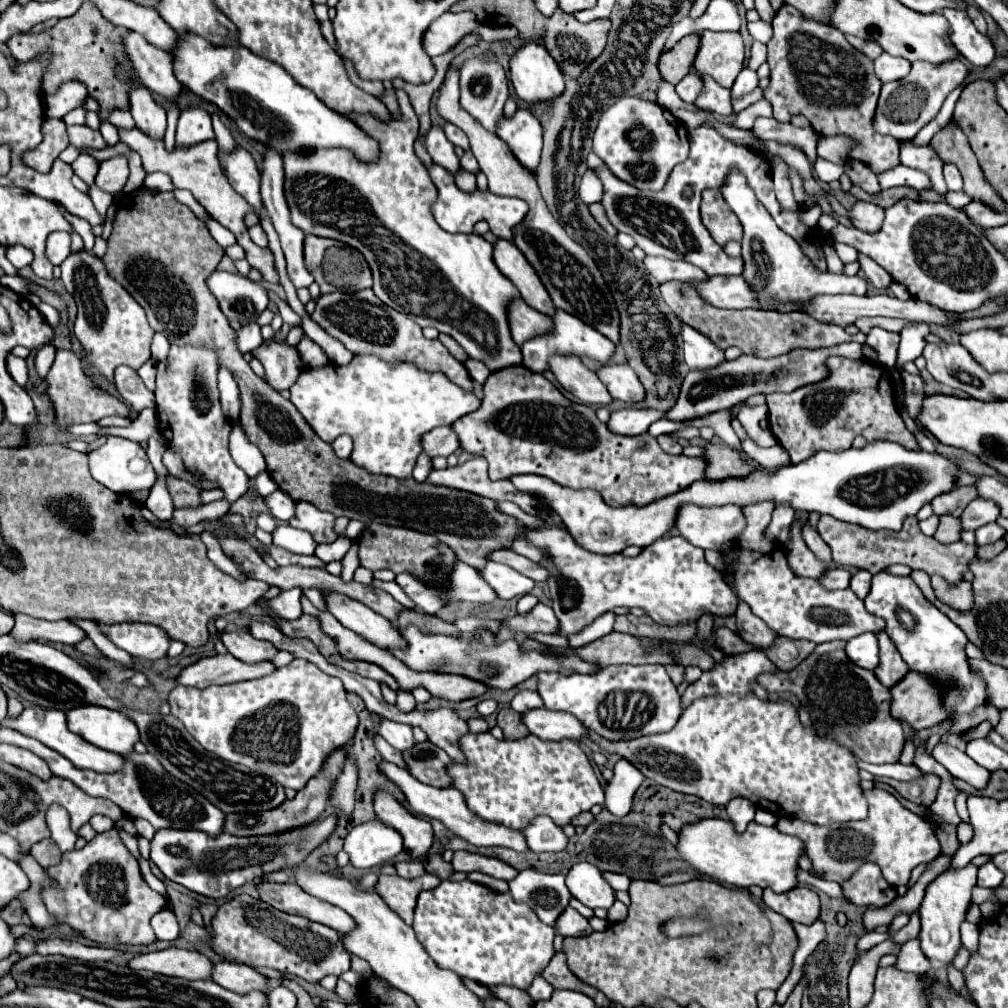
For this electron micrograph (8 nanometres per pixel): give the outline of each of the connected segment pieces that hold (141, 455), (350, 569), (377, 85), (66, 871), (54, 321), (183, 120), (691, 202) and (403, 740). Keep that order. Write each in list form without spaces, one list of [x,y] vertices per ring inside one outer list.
[[[110,436],[106,440],[106,444],[94,452],[88,454],[90,456],[90,472],[92,476],[108,486],[110,490],[116,492],[138,492],[138,490],[148,490],[154,486],[156,482],[156,472],[142,448],[140,442],[128,440],[128,438],[120,438],[120,436]]]
[[[352,540],[350,550],[348,550],[348,552],[346,552],[346,556],[342,558],[342,564],[344,564],[342,580],[344,580],[344,582],[350,582],[350,580],[352,580],[354,570],[360,566],[360,560],[358,560],[358,542],[356,542],[356,540]]]
[[[344,60],[344,62],[346,62],[346,70],[348,70],[348,74],[350,74],[350,78],[352,78],[352,82],[354,82],[354,84],[358,84],[364,92],[368,92],[368,94],[372,94],[372,96],[376,96],[376,98],[380,98],[380,96],[382,96],[382,92],[384,92],[382,82],[368,82],[368,80],[358,78],[358,76],[356,76],[356,72],[354,72],[354,68],[352,68],[352,64],[350,64],[348,60]]]
[[[116,828],[106,830],[96,834],[84,848],[64,852],[62,862],[58,866],[52,866],[46,870],[56,882],[56,888],[50,888],[44,892],[44,902],[48,910],[56,916],[56,922],[66,922],[74,930],[80,930],[84,938],[106,944],[106,946],[120,946],[120,944],[152,944],[156,940],[152,928],[150,928],[150,918],[158,910],[168,906],[168,898],[160,892],[154,892],[146,880],[140,874],[136,858],[130,854],[130,850],[124,846],[120,834]]]
[[[42,302],[42,304],[38,306],[38,310],[40,310],[40,314],[46,318],[46,322],[48,322],[52,328],[60,324],[60,314],[58,314],[58,310],[52,308],[50,304],[44,304],[44,302]]]
[[[190,108],[180,114],[176,130],[176,146],[188,148],[210,138],[214,138],[214,130],[212,130],[212,118],[206,110]]]
[[[704,122],[702,126],[690,130],[688,134],[690,144],[690,156],[686,162],[678,164],[662,190],[638,190],[636,186],[616,178],[608,168],[598,168],[596,176],[604,184],[604,194],[600,204],[606,210],[608,220],[618,232],[626,232],[636,240],[636,246],[640,246],[646,254],[652,256],[664,256],[668,260],[684,260],[698,268],[702,268],[708,276],[722,274],[722,276],[740,276],[742,274],[742,262],[730,260],[724,250],[714,242],[710,232],[700,220],[700,194],[704,188],[722,188],[724,182],[730,176],[732,168],[738,168],[746,180],[748,186],[754,190],[758,200],[770,210],[776,224],[790,234],[794,240],[806,240],[806,238],[820,238],[820,232],[816,228],[806,228],[800,220],[802,208],[786,210],[778,204],[774,196],[774,184],[772,184],[772,170],[764,154],[750,150],[746,146],[738,146],[724,138],[710,122]]]
[[[378,716],[380,726],[378,726],[378,734],[382,738],[386,738],[396,750],[406,750],[408,746],[414,746],[414,738],[412,738],[412,728],[408,724],[400,724],[388,718]]]

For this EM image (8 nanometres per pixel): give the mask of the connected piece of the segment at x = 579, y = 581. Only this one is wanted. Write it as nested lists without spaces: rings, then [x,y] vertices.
[[[546,524],[542,530],[528,530],[516,538],[510,550],[544,564],[550,570],[550,580],[558,584],[558,592],[554,592],[554,614],[560,624],[558,636],[576,634],[600,614],[618,606],[644,608],[654,622],[666,626],[696,622],[708,612],[714,616],[734,614],[738,606],[722,572],[704,560],[702,548],[696,548],[682,536],[660,538],[634,558],[622,554],[602,556],[576,544],[566,528]]]

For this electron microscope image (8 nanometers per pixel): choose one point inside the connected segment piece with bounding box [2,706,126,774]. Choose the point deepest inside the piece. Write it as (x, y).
(50, 727)

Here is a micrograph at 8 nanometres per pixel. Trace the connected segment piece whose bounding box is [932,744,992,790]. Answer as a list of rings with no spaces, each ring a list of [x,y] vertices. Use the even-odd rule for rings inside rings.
[[[936,744],[932,756],[956,778],[968,782],[976,790],[984,790],[990,782],[990,772],[978,766],[966,752],[950,746],[950,744]]]

